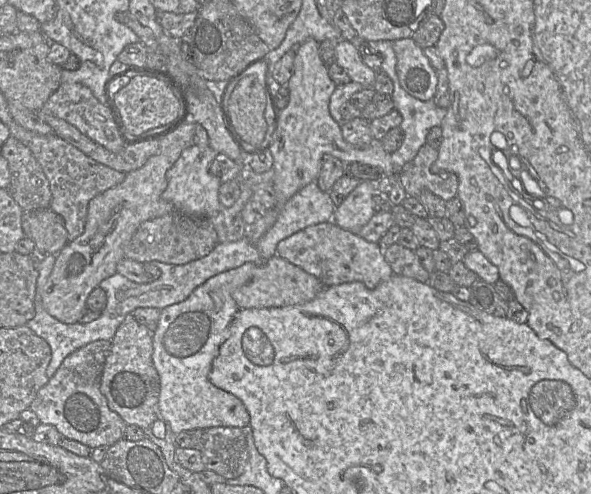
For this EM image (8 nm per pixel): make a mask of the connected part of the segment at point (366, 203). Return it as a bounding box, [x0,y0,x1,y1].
[332,181,376,233]

